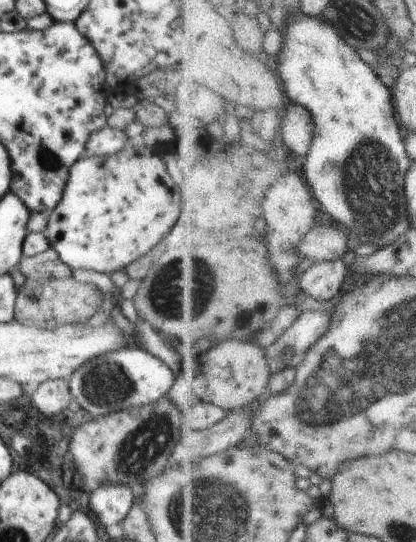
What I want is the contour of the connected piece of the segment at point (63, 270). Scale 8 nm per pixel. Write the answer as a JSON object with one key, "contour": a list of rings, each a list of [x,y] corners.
{"contour":[[[52,247],[42,253],[22,257],[18,266],[26,279],[30,278],[38,282],[49,280],[50,278],[66,279],[73,275],[71,267],[68,267],[58,257]]]}

